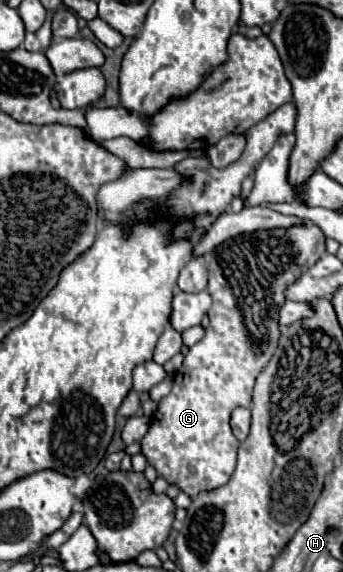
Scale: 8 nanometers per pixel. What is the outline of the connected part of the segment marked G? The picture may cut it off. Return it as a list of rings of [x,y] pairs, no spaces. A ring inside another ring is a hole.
[[[313,224],[291,226],[287,230],[279,228],[279,230],[241,234],[225,240],[211,252],[207,266],[207,270],[211,272],[207,292],[213,298],[213,306],[209,310],[211,324],[207,326],[203,340],[199,340],[189,348],[183,366],[173,374],[173,388],[165,398],[161,398],[159,408],[153,414],[151,428],[141,440],[143,454],[147,456],[147,462],[155,466],[157,474],[165,476],[169,484],[177,484],[191,498],[195,498],[203,490],[213,490],[223,486],[233,474],[239,440],[233,436],[229,426],[231,410],[237,406],[251,404],[255,378],[277,350],[277,342],[279,342],[277,304],[285,302],[283,296],[285,286],[295,282],[323,254],[325,254],[325,236]]]

